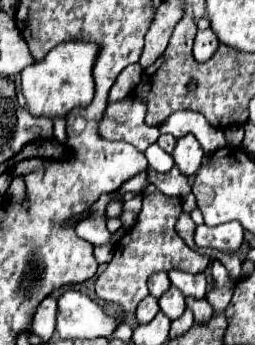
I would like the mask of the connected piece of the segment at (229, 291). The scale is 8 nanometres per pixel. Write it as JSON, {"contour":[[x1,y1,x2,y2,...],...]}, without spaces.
{"contour":[[213,260,211,276,213,276,215,286,205,294,205,300,213,306,215,312,223,312,223,310,229,306,229,302,231,302,235,284,231,282,229,272,225,270,225,266,223,266,221,262,217,262,217,260]]}

